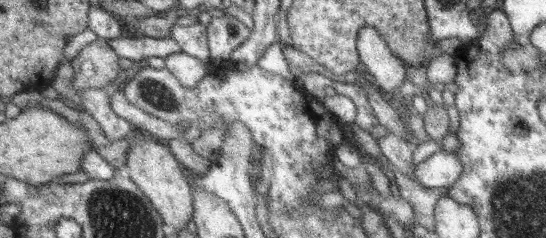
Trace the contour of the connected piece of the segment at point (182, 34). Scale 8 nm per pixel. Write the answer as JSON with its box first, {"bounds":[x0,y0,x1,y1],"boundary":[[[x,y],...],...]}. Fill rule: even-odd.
{"bounds":[170,21,210,61],"boundary":[[[174,21],[170,29],[170,36],[179,43],[181,52],[209,61],[210,49],[205,25],[198,22],[183,26]]]}

